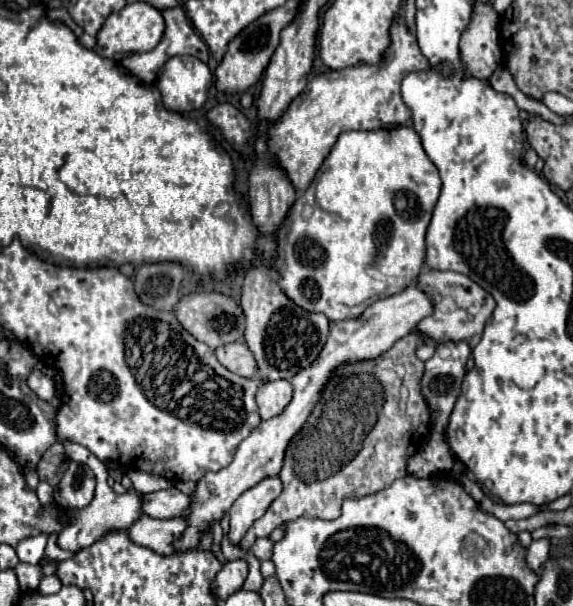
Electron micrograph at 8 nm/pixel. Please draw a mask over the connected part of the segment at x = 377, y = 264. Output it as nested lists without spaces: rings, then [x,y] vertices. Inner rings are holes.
[[[393,128],[393,130],[375,130],[375,132],[343,132],[335,146],[331,148],[329,156],[325,158],[325,162],[321,164],[321,168],[315,174],[317,178],[313,178],[311,186],[305,192],[299,192],[297,200],[293,202],[293,206],[289,208],[289,214],[285,218],[285,224],[282,225],[277,233],[278,248],[275,259],[271,266],[277,270],[279,274],[279,288],[281,292],[293,300],[297,306],[301,306],[307,312],[321,312],[325,314],[331,322],[335,320],[349,320],[349,318],[359,318],[365,308],[380,298],[391,296],[403,292],[409,284],[415,282],[415,278],[421,272],[421,266],[425,262],[425,232],[427,226],[431,222],[431,214],[433,214],[433,206],[437,202],[437,196],[441,192],[441,178],[439,172],[435,168],[435,164],[425,156],[425,150],[421,146],[421,140],[417,140],[417,132],[413,132],[413,128]],[[305,280],[313,280],[313,284],[317,284],[317,290],[311,292],[321,292],[321,296],[317,296],[317,300],[305,300],[305,292],[301,292],[301,284],[305,284]]]

